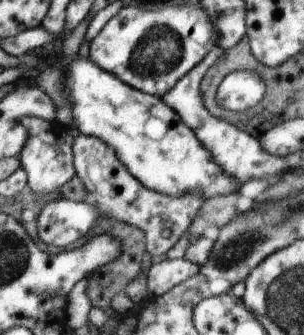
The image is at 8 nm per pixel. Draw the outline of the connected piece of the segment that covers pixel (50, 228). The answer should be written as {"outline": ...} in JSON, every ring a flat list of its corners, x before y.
{"outline":[[80,134,72,142,72,164,74,174,87,190,87,199,69,201,60,199,44,205,36,219,36,234,45,245,67,249,81,243,82,236,93,232,93,224,101,218,113,219,131,226,144,235,144,252,151,258,167,252,177,238,187,230,189,222,204,202,201,195,185,194,170,196,154,192,143,186,123,165,103,140,97,136]]}

